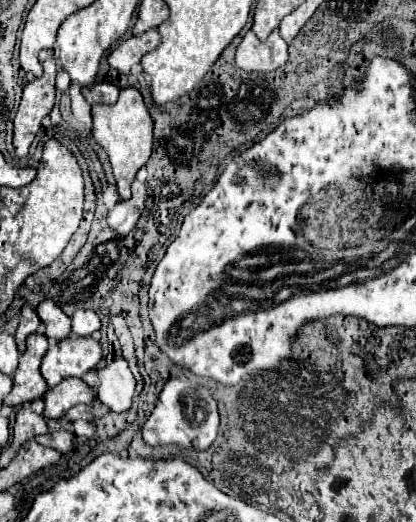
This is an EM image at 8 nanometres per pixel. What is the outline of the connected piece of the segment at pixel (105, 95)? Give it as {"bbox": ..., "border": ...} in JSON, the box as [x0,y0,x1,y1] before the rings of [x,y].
{"bbox":[81,83,121,105],"border":[[[97,83],[97,85],[89,87],[89,89],[81,89],[83,97],[85,97],[91,105],[95,105],[95,103],[113,105],[113,103],[117,101],[117,97],[119,97],[119,91],[121,91],[121,89],[119,89],[117,85],[111,85],[111,83]]]}

